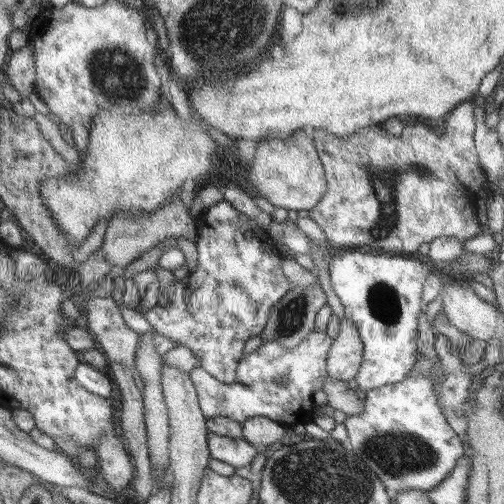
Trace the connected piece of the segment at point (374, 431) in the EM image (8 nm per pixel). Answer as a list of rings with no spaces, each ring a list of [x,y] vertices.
[[[417,374],[415,378],[407,376],[401,382],[365,392],[363,414],[347,416],[343,422],[349,438],[347,448],[369,466],[371,474],[377,474],[391,498],[403,490],[427,492],[439,486],[465,450],[463,440],[447,426],[437,406],[433,380]]]

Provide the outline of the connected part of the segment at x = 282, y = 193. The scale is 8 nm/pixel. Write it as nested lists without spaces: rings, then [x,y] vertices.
[[[295,130],[285,138],[269,138],[257,142],[253,158],[243,170],[243,178],[247,180],[247,194],[265,198],[273,204],[273,208],[287,208],[295,212],[313,210],[313,206],[317,206],[317,202],[327,192],[327,176],[317,156],[313,138],[305,130]]]

